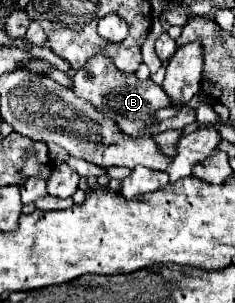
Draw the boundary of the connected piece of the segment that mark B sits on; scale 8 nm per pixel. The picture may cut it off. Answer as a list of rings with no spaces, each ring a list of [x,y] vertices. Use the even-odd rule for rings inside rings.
[[[98,54],[94,56],[90,62],[86,62],[76,76],[72,78],[74,82],[74,94],[88,100],[90,104],[94,104],[94,108],[98,108],[104,116],[110,116],[114,122],[118,122],[118,126],[122,128],[122,132],[126,134],[148,134],[148,128],[154,124],[154,112],[170,104],[170,98],[162,92],[160,86],[156,86],[150,78],[140,82],[134,74],[126,76],[122,72],[118,72],[114,68],[112,60],[106,60],[106,56]]]

